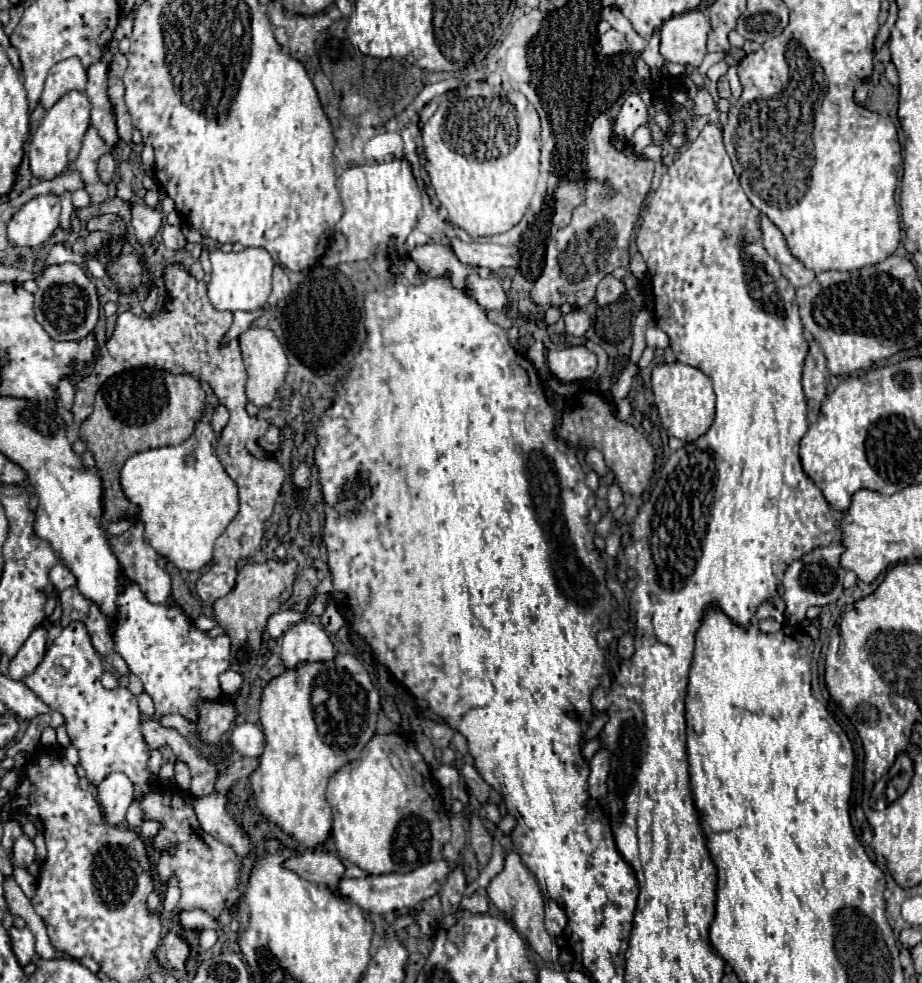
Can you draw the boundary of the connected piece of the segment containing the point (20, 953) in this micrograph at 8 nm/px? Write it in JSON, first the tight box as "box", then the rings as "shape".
{"box":[9,928,35,966],"shape":[[[11,928],[9,930],[9,938],[11,938],[11,946],[13,952],[19,960],[21,966],[25,966],[27,962],[31,962],[31,958],[35,956],[35,938],[27,928]]]}

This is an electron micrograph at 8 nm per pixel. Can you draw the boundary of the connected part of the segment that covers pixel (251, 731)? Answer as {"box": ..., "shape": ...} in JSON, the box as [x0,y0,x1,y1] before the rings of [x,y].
{"box":[231,722,265,758],"shape":[[[243,722],[243,724],[233,728],[231,742],[243,756],[259,758],[263,748],[265,748],[265,734],[263,734],[263,730],[257,724]]]}

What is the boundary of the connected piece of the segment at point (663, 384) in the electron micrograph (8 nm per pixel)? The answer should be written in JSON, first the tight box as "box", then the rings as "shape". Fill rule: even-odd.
{"box":[651,362,715,442],"shape":[[[681,362],[657,364],[651,373],[651,389],[659,420],[669,436],[693,442],[707,432],[715,416],[715,394],[711,380],[701,370]]]}

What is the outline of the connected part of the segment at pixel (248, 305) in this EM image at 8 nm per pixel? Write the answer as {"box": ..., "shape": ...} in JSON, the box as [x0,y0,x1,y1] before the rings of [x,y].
{"box":[207,248,275,312],"shape":[[[245,248],[241,252],[229,252],[229,254],[215,250],[211,252],[211,264],[213,264],[213,272],[207,284],[207,292],[211,304],[217,310],[253,312],[263,308],[263,304],[271,294],[271,274],[275,266],[273,258],[265,248]]]}

